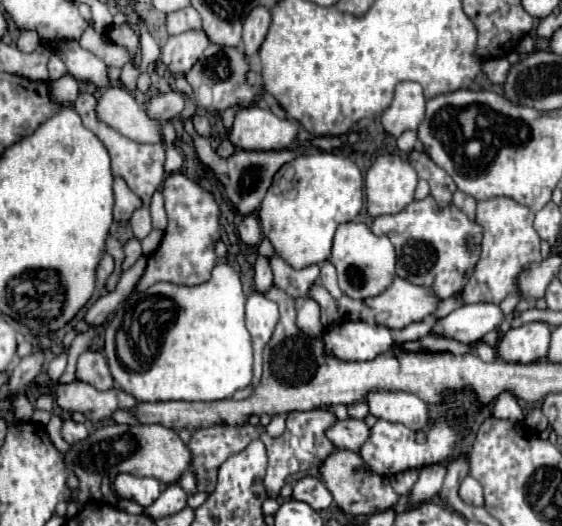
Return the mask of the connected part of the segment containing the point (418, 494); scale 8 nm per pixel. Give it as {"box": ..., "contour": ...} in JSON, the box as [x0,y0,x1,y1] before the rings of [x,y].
{"box":[409,464,447,504],"contour":[[[435,464],[435,466],[427,466],[419,472],[419,478],[413,486],[413,490],[409,492],[409,502],[411,504],[423,504],[433,500],[443,486],[443,478],[445,478],[447,468],[443,464]]]}

